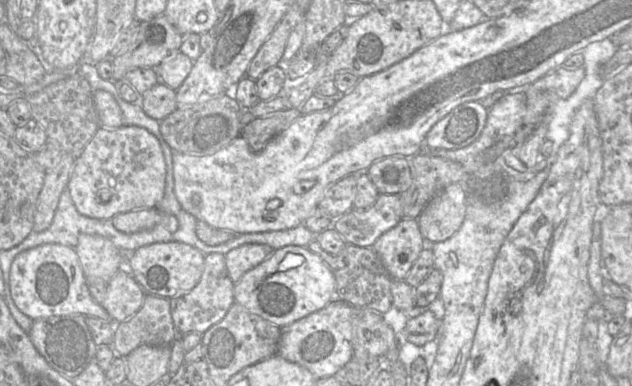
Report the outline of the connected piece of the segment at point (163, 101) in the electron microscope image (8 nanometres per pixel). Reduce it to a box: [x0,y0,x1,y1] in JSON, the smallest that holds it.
[137,83,176,121]

